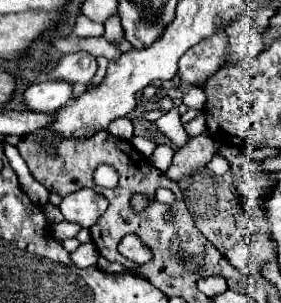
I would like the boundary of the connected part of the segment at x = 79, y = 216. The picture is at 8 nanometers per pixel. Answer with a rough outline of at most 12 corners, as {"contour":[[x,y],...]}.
{"contour":[[92,189],[60,203],[64,219],[90,229],[108,201]]}

